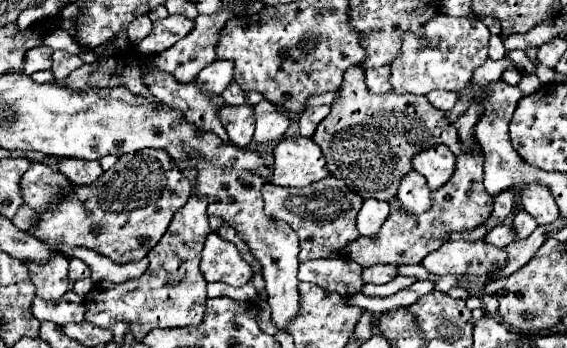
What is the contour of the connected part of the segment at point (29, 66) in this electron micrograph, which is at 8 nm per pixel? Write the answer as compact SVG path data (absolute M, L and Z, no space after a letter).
M39 45L39 47L29 49L25 63L23 63L23 71L27 75L33 75L37 71L51 69L51 55L53 55L53 49L49 49L47 45Z

